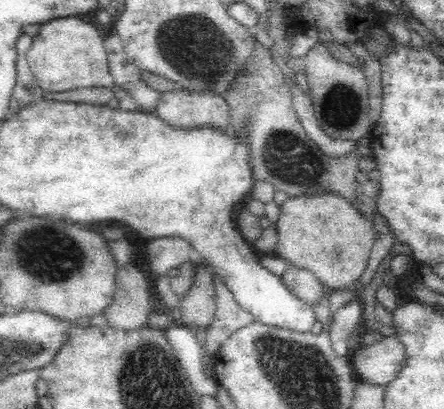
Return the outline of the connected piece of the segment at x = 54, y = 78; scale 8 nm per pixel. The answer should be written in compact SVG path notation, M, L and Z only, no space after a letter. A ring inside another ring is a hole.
M60 18L42 24L25 60L36 86L48 92L68 92L80 87L110 87L114 84L100 26L91 19Z

